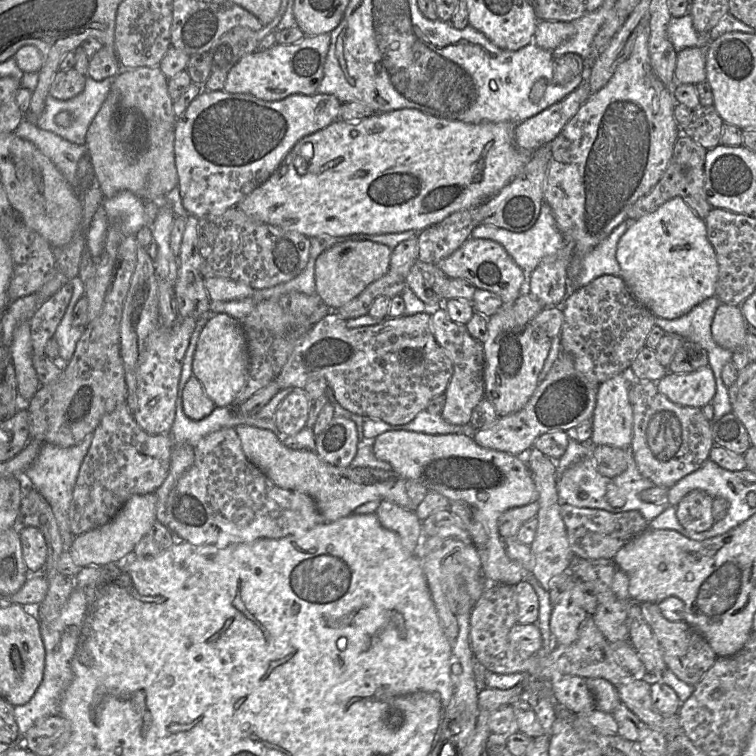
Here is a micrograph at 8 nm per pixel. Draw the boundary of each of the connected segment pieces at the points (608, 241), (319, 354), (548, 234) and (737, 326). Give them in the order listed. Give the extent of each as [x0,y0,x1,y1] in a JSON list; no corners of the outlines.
[[568,218,636,294],[276,311,453,425],[472,202,565,275],[711,303,750,371]]

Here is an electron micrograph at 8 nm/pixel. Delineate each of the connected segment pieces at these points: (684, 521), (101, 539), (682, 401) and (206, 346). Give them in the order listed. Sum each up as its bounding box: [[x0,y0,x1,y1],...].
[[675,490,714,532],[69,492,157,567],[656,365,716,408],[193,313,249,407]]

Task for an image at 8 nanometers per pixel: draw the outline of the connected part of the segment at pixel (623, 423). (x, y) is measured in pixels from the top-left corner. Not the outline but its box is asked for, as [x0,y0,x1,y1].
[592,373,635,448]

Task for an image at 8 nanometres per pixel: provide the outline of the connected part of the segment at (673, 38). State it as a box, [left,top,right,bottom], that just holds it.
[667,13,711,54]

